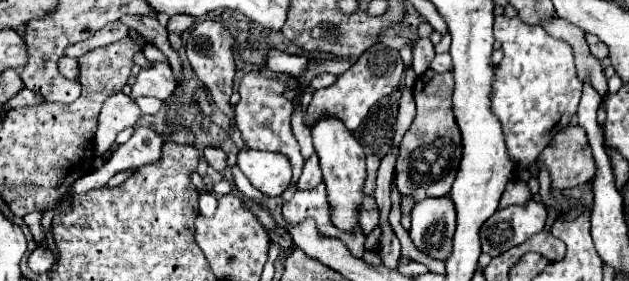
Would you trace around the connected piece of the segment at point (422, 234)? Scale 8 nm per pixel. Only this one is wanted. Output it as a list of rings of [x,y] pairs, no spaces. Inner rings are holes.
[[[432,197],[426,201],[420,201],[412,209],[412,227],[410,227],[410,239],[412,243],[428,253],[432,259],[446,261],[452,253],[452,237],[454,237],[456,221],[454,221],[454,205],[450,205],[448,197]],[[438,225],[444,225],[444,243],[442,247],[434,247],[428,243],[428,237],[436,231]]]

